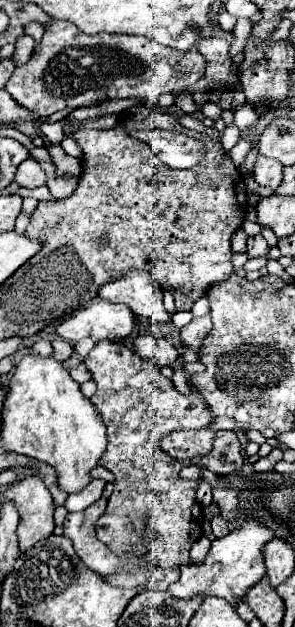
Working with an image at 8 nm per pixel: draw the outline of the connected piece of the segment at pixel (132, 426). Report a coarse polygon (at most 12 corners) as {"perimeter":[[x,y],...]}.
{"perimeter":[[100,341],[85,357],[115,491],[97,539],[167,591],[201,537],[199,481],[159,439],[211,411],[159,366]]}

